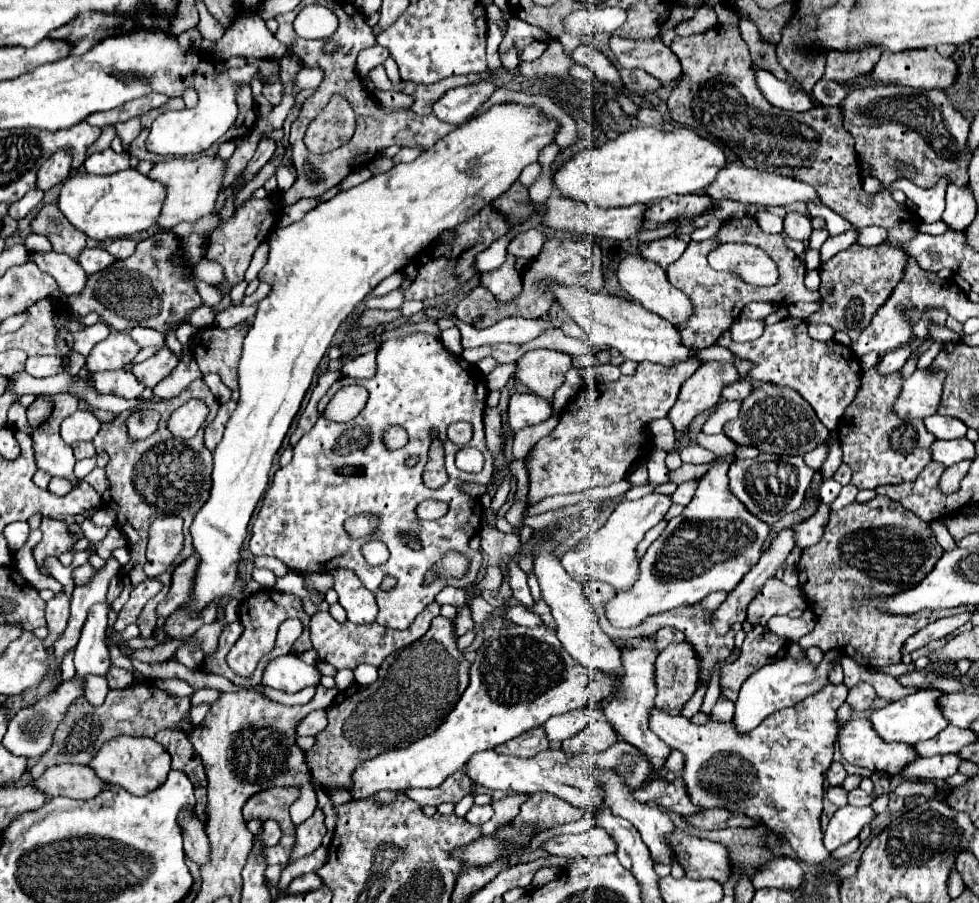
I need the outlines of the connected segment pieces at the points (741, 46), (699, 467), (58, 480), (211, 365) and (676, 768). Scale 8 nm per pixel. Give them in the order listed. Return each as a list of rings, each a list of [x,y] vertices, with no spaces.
[[[716,25],[708,29],[706,33],[700,35],[690,35],[690,37],[676,37],[670,43],[670,49],[682,63],[684,77],[678,81],[676,89],[668,97],[668,111],[670,117],[694,129],[702,137],[714,137],[722,143],[726,143],[730,149],[738,153],[742,163],[746,167],[756,167],[760,171],[774,171],[782,175],[792,175],[804,183],[810,183],[822,203],[830,207],[834,213],[850,221],[854,227],[884,227],[888,231],[886,243],[896,245],[902,249],[902,243],[912,241],[920,233],[920,217],[908,209],[906,205],[900,205],[892,199],[890,191],[880,191],[880,193],[866,193],[862,189],[862,177],[860,177],[860,163],[858,163],[858,153],[854,149],[852,135],[844,129],[842,125],[842,115],[838,107],[814,107],[808,113],[796,113],[796,111],[784,111],[776,109],[770,105],[760,89],[756,87],[754,81],[754,71],[752,71],[752,59],[746,41],[740,37],[740,33],[728,25]]]
[[[715,461],[707,464],[688,464],[683,463],[680,469],[676,469],[676,471],[672,471],[672,481],[674,483],[684,483],[684,481],[690,481],[690,479],[700,479],[702,475],[706,473],[709,466],[714,464]]]
[[[52,477],[52,481],[50,481],[50,485],[48,485],[48,491],[50,493],[56,493],[56,495],[66,495],[68,491],[70,491],[70,483],[68,483],[68,479],[62,479],[62,477]]]
[[[214,325],[198,331],[192,341],[192,353],[202,375],[216,373],[228,389],[238,389],[238,363],[244,335],[246,329],[240,325],[228,331],[220,331]]]
[[[672,751],[670,755],[668,755],[668,759],[666,759],[666,763],[664,763],[664,767],[656,773],[656,779],[664,779],[666,777],[666,773],[668,771],[672,771],[672,773],[676,773],[676,775],[680,775],[682,773],[682,763],[684,763],[684,759],[682,759],[684,755],[680,755],[680,751]]]

